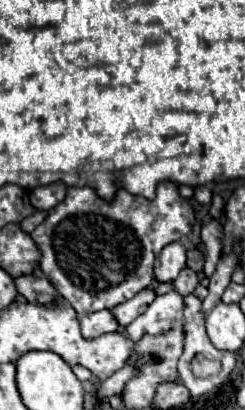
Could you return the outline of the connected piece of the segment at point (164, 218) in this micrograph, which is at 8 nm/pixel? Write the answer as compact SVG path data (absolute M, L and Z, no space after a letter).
M160 182L154 200L128 194L120 190L112 204L100 200L92 188L68 188L66 198L48 212L46 220L30 234L42 250L40 268L46 278L54 284L64 300L68 300L78 314L98 312L114 308L136 296L140 290L152 284L152 264L160 250L176 240L184 240L194 226L194 208L186 198L180 196L174 182Z

